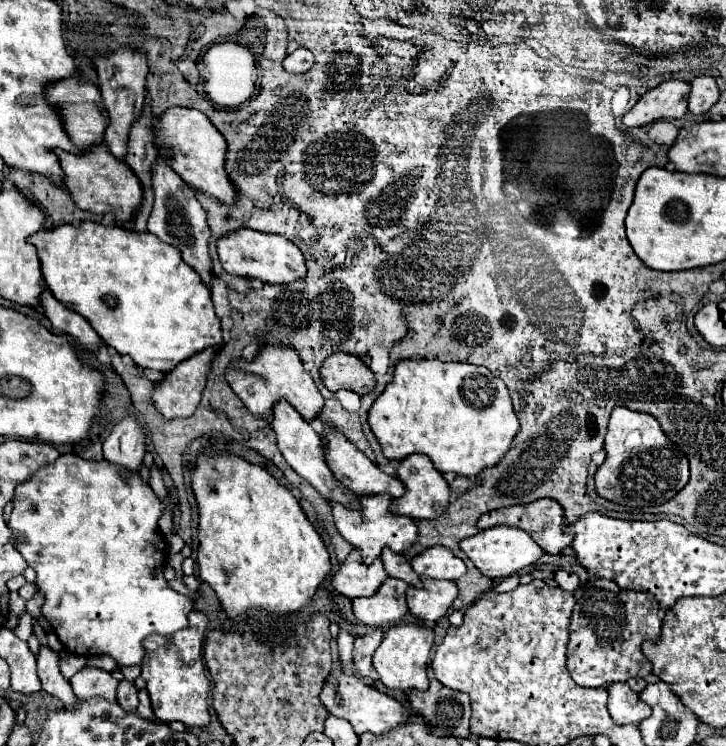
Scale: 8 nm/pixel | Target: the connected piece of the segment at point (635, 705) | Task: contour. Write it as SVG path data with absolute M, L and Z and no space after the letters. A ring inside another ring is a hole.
M607 683L605 689L609 693L607 709L615 719L615 723L637 725L651 715L649 707L639 699L639 695L627 683Z

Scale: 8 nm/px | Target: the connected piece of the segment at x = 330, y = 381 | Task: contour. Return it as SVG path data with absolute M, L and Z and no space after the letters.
M333 353L321 365L321 379L329 391L349 389L359 395L367 395L375 389L373 371L355 355Z

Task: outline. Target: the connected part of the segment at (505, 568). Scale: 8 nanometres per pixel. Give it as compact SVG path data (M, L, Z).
M497 525L493 529L485 529L479 531L473 537L467 537L459 543L461 551L473 561L473 565L487 577L491 579L505 579L513 573L517 573L523 567L533 565L541 555L543 549L537 547L537 543L531 539L531 535L523 529L515 529L515 527L507 527L507 525Z

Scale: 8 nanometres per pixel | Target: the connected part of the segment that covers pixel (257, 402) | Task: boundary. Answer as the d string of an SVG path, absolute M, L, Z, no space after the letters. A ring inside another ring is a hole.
M265 343L263 347L259 347L253 361L245 361L245 359L231 361L229 367L225 369L225 379L229 381L231 389L239 395L239 399L245 403L245 407L253 415L259 415L261 419L271 419L271 407L279 399L289 401L307 421L319 415L319 411L323 409L323 397L319 389L315 387L311 375L303 369L301 357L291 347Z

